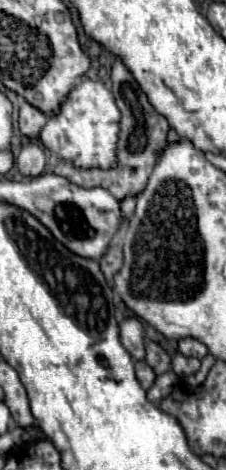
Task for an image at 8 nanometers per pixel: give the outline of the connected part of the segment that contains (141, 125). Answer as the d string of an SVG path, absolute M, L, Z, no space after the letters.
M118 57L112 65L112 93L116 97L116 105L122 113L120 119L120 141L118 141L118 167L110 169L110 171L102 171L102 169L76 169L72 163L68 161L58 161L54 173L66 177L68 181L82 185L82 187L106 187L116 199L124 199L126 195L138 195L146 183L148 177L154 169L154 163L160 155L160 151L166 147L166 133L170 129L166 117L162 117L148 101L146 93L140 89L140 85L136 83L134 75L128 71L128 67L122 63L122 59Z

